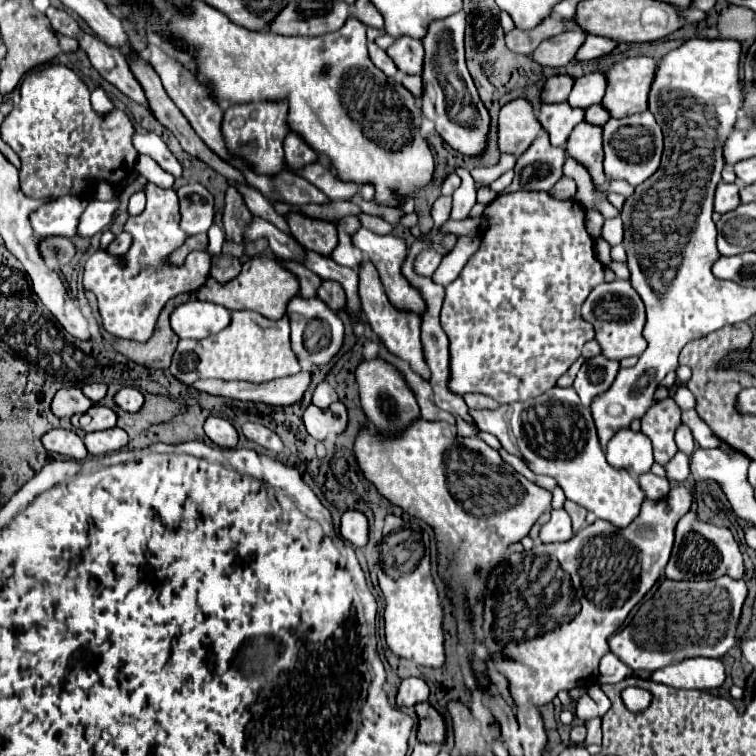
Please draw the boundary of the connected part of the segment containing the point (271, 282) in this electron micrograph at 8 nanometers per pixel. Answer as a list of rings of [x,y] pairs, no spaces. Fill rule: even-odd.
[[[257,255],[257,257],[251,257],[249,261],[245,261],[241,273],[235,279],[227,281],[227,283],[219,283],[217,279],[209,277],[205,281],[205,285],[197,291],[197,297],[213,301],[213,303],[221,303],[229,311],[253,309],[253,311],[261,313],[263,317],[281,319],[285,315],[287,301],[297,293],[299,293],[299,281],[291,271],[283,269],[275,259]]]

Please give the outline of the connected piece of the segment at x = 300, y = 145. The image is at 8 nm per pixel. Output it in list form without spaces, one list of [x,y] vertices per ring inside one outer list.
[[[287,133],[285,141],[283,141],[283,149],[285,149],[285,165],[293,171],[299,171],[299,167],[305,167],[313,161],[317,161],[317,153],[307,147],[299,135],[293,135],[293,133]]]

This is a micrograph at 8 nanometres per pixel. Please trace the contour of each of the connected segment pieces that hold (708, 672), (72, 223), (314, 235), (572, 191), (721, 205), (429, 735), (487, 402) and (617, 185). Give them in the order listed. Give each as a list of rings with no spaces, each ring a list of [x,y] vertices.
[[[691,657],[681,663],[657,669],[651,679],[675,689],[703,689],[705,691],[705,689],[721,687],[725,681],[725,671],[719,659]]]
[[[75,195],[59,197],[31,213],[31,227],[39,237],[73,237],[85,207],[87,201]]]
[[[291,211],[287,213],[287,223],[297,243],[307,249],[313,249],[321,255],[331,255],[337,245],[337,229],[331,221],[311,219],[301,211]]]
[[[561,177],[549,193],[551,193],[553,197],[559,197],[559,199],[571,199],[571,197],[577,195],[577,185],[575,185],[575,181],[569,179],[569,177]]]
[[[721,181],[715,191],[715,211],[719,215],[735,209],[739,205],[739,187],[735,183]]]
[[[417,703],[415,711],[417,711],[417,717],[419,717],[417,739],[423,741],[423,743],[443,743],[445,741],[443,717],[429,703]]]
[[[467,393],[463,399],[469,405],[469,409],[497,409],[499,407],[497,401],[493,401],[487,395],[481,395],[481,393]]]
[[[609,181],[607,189],[611,193],[619,193],[623,197],[631,197],[633,195],[633,187],[629,187],[629,183],[625,183],[625,181]]]

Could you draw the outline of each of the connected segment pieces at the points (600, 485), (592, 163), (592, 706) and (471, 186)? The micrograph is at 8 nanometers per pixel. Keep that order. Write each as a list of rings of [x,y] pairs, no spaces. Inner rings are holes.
[[[553,387],[525,403],[501,405],[497,411],[471,411],[481,431],[495,435],[503,449],[521,457],[537,475],[549,475],[565,491],[565,497],[605,519],[615,527],[627,527],[641,511],[645,493],[637,477],[625,469],[613,469],[605,461],[591,411],[581,405],[573,387]]]
[[[579,123],[565,145],[565,151],[571,159],[579,161],[591,175],[597,191],[603,191],[607,177],[603,173],[603,147],[601,147],[601,127]]]
[[[584,695],[576,702],[575,715],[583,721],[599,717],[598,706],[588,695]]]
[[[457,169],[457,175],[461,177],[461,187],[453,193],[451,219],[467,219],[471,207],[475,205],[475,183],[467,169]]]

